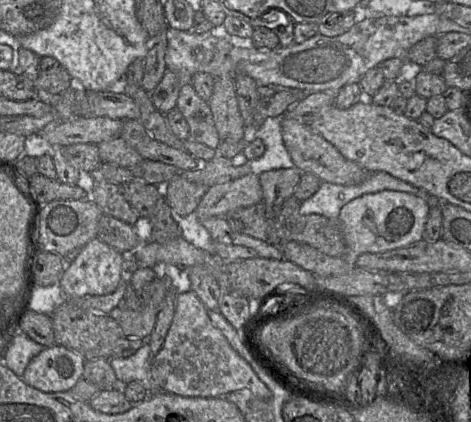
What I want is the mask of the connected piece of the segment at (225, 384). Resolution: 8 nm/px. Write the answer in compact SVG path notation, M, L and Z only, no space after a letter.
M193 292L177 295L174 317L161 349L155 355L151 375L160 390L188 397L217 398L226 393L249 389L252 394L262 400L270 401L272 392L259 379L246 360L229 344L228 340L211 322L208 309Z

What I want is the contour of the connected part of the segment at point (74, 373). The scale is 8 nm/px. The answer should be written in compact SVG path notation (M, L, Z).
M55 344L32 358L21 378L42 392L66 392L82 378L84 364L80 354Z

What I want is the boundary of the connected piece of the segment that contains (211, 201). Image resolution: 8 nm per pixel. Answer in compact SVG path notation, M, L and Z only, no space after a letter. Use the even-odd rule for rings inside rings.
M250 173L210 186L202 196L195 213L201 221L210 217L225 217L231 211L256 205L262 200L263 191L259 177Z

